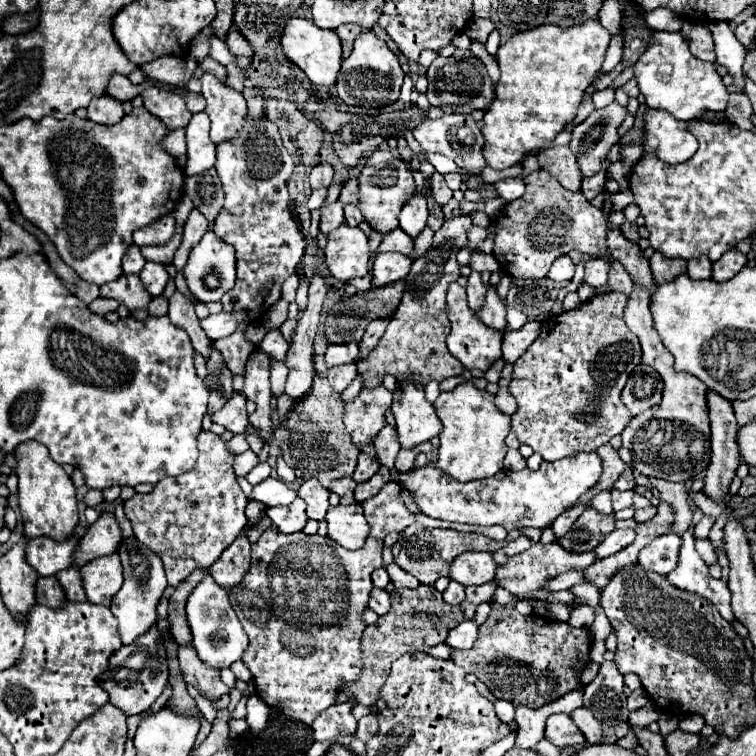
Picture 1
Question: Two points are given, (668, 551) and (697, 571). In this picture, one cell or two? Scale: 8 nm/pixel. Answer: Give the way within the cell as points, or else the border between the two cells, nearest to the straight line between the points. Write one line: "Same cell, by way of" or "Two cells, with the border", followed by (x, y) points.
Two cells, with the border (667, 576), (676, 570), (677, 564), (679, 563), (679, 554), (681, 549), (680, 534)

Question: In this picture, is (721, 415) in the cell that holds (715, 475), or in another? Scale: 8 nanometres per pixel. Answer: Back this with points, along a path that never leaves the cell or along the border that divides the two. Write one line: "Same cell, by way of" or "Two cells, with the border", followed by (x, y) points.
Same cell, by way of (718, 445)

